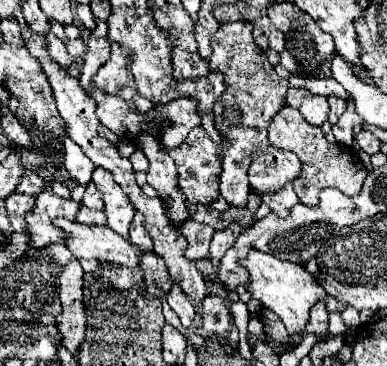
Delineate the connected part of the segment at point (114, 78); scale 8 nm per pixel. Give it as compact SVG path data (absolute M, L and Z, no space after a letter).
M110 41L112 53L110 59L100 67L100 71L94 75L94 85L108 91L110 95L120 95L132 103L138 105L138 111L142 115L146 115L152 109L152 103L144 97L140 97L140 93L136 91L136 83L130 71L134 53L130 47L122 47L114 41Z

